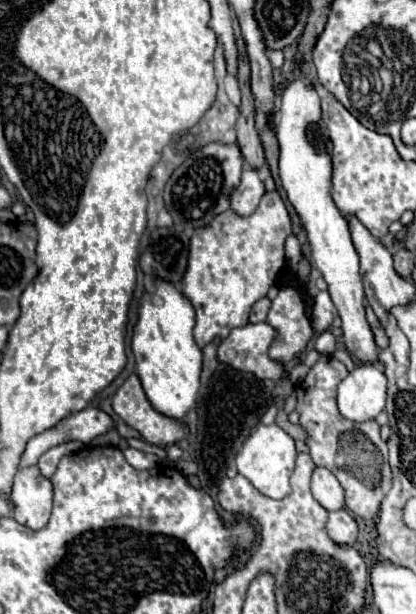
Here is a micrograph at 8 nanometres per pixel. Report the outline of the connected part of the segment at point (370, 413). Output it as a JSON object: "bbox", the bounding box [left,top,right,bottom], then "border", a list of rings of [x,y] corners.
{"bbox":[338,363,386,423],"border":[[[360,363],[338,385],[338,409],[354,423],[374,419],[384,405],[386,375],[374,363]]]}

